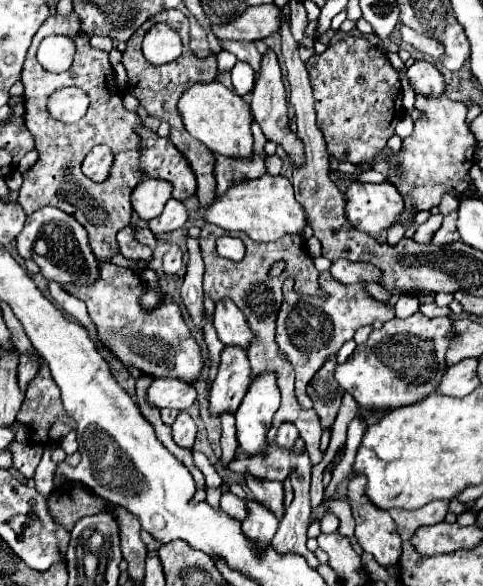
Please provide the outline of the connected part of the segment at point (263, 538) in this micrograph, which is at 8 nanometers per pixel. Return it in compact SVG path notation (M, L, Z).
M248 499L246 505L248 505L248 519L242 523L242 533L246 537L252 537L252 541L256 541L260 549L264 549L264 545L270 545L274 537L278 529L278 521L264 505Z

